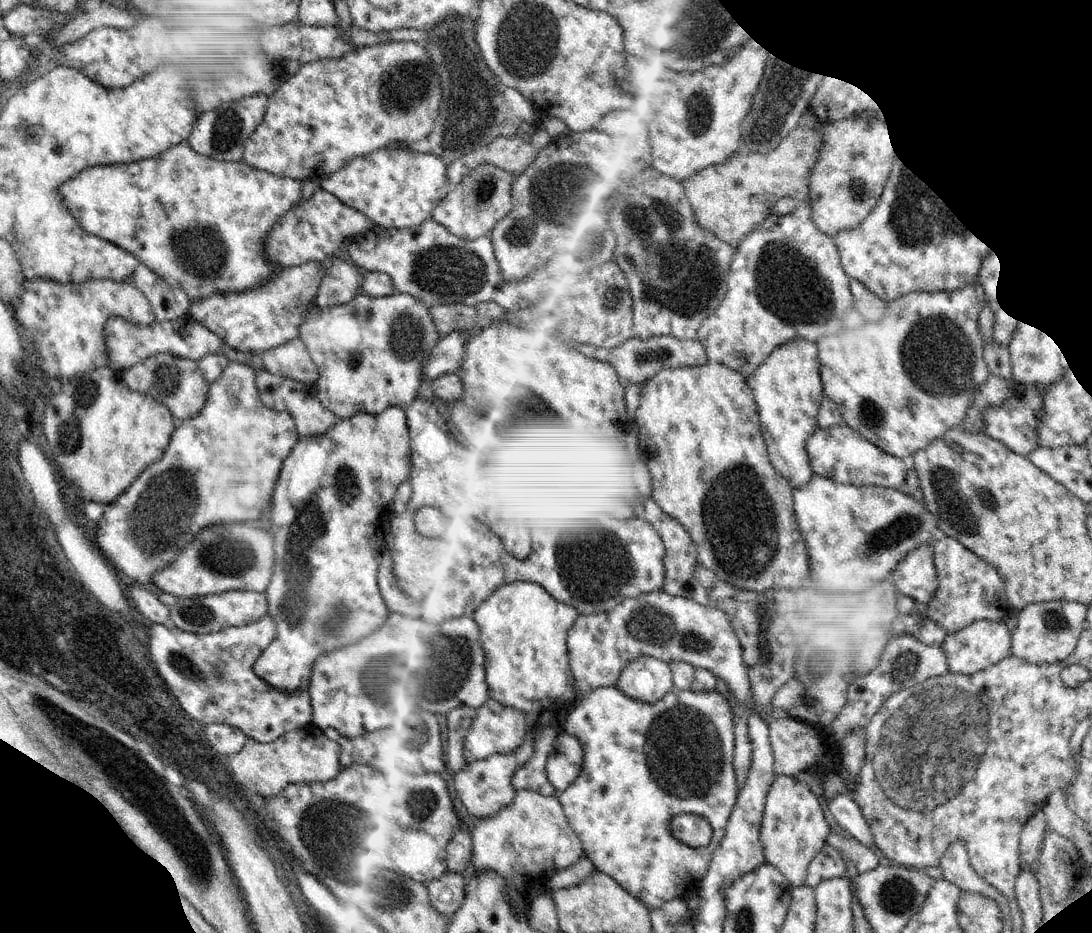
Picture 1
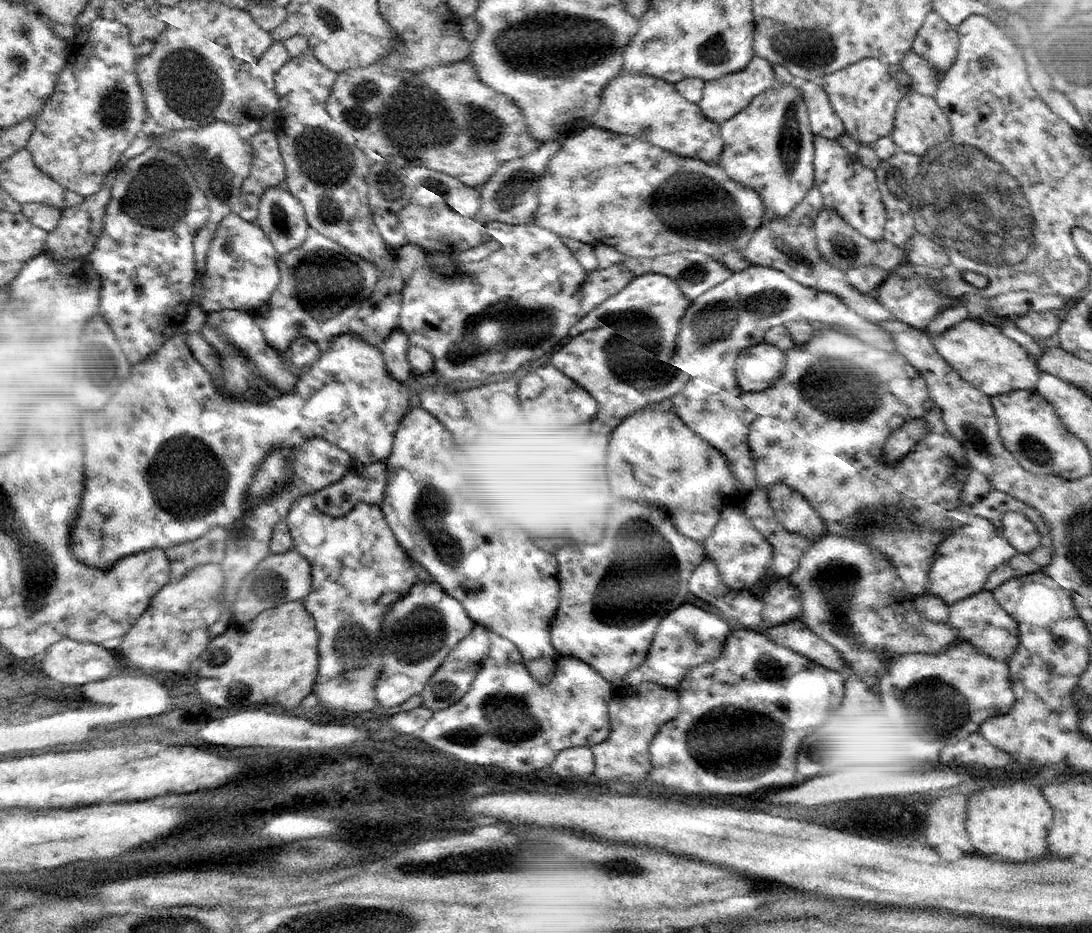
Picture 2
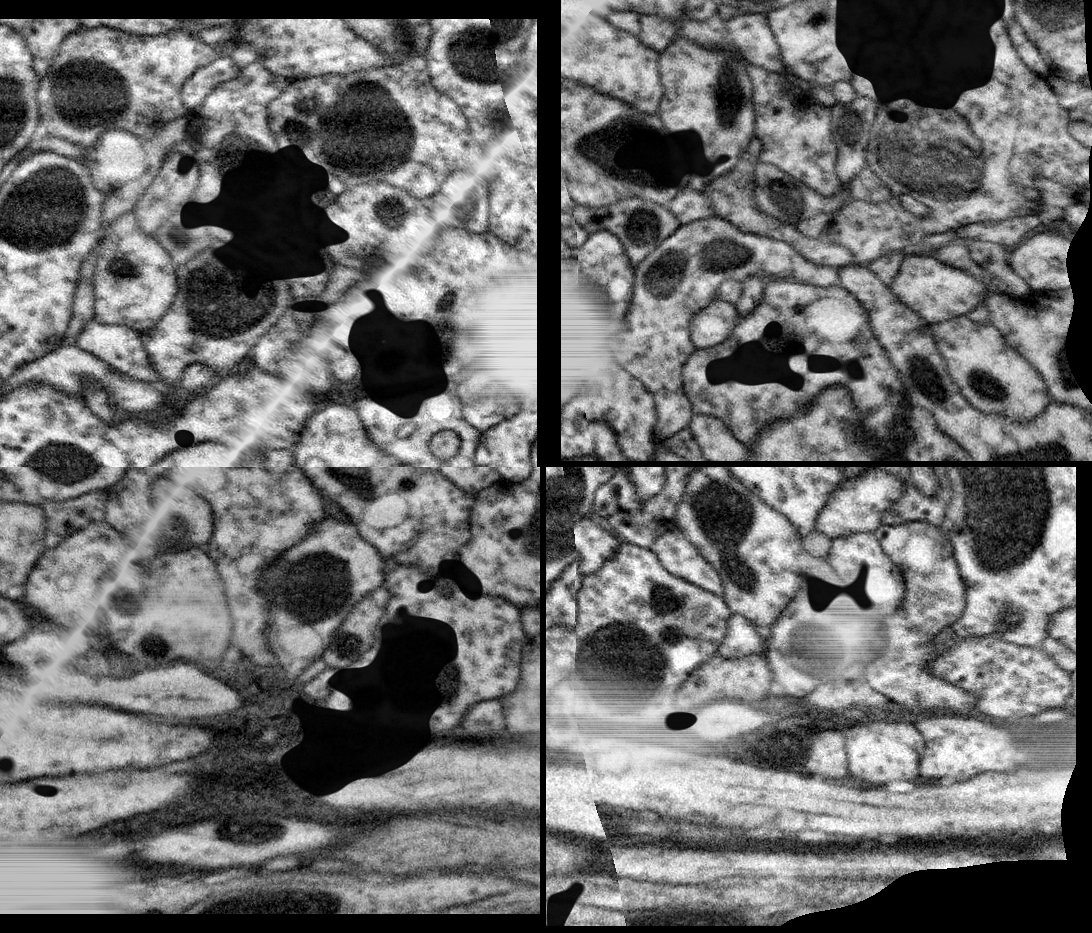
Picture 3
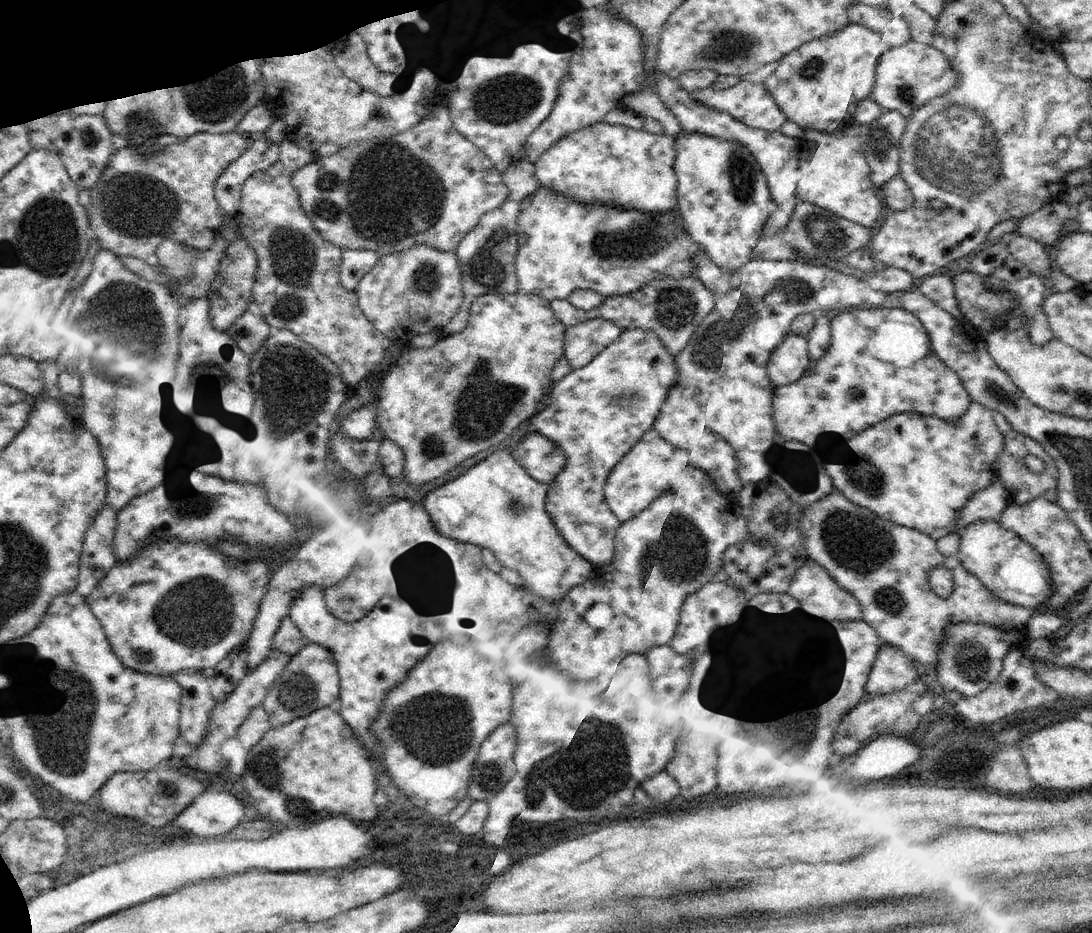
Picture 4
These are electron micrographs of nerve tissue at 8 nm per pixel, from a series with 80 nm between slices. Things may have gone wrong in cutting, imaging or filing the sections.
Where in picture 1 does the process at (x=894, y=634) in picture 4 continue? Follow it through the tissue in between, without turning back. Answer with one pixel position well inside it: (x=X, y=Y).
(x=529, y=841)

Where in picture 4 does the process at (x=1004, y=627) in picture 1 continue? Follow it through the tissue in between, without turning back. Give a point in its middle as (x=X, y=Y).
(x=910, y=76)

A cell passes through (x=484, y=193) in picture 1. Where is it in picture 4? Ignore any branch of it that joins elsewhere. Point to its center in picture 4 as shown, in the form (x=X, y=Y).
(x=251, y=332)

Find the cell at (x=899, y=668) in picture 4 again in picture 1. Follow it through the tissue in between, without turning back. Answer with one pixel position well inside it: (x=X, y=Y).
(x=445, y=897)

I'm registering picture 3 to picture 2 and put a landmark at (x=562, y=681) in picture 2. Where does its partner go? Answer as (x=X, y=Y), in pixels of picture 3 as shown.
(x=473, y=626)

